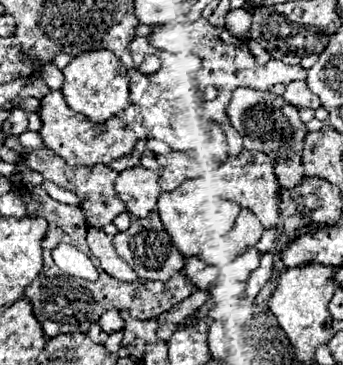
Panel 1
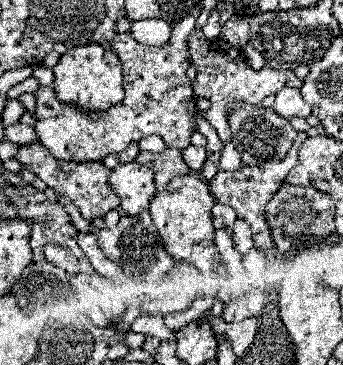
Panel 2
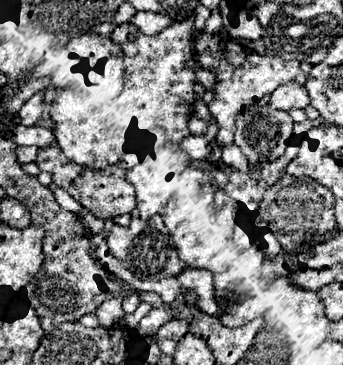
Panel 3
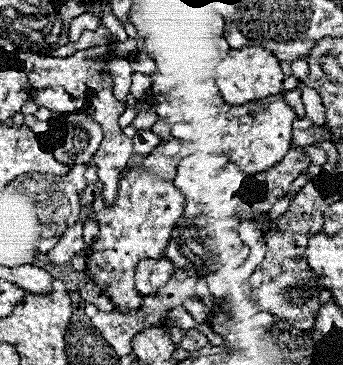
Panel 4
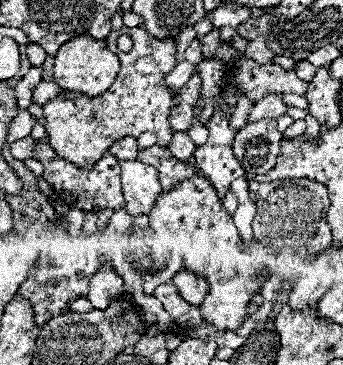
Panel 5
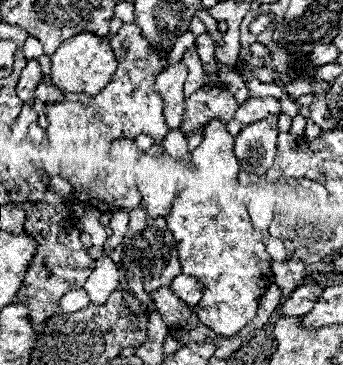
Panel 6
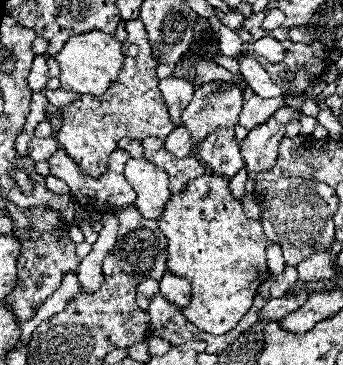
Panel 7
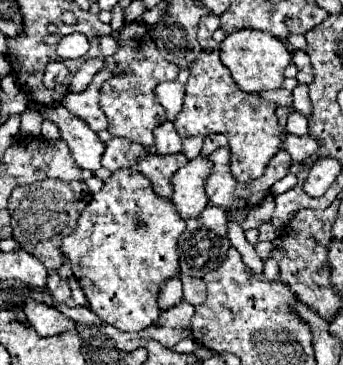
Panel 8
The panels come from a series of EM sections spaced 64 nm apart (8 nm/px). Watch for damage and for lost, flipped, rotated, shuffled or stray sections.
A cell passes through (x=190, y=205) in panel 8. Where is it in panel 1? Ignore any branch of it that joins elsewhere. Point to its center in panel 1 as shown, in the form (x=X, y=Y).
(x=139, y=187)

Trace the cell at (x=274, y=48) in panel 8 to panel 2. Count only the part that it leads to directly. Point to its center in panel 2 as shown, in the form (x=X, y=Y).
(x=89, y=76)

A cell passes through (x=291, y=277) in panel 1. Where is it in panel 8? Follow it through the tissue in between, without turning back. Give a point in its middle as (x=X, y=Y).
(x=55, y=364)

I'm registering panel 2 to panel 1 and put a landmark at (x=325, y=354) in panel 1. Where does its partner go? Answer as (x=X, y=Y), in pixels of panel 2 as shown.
(x=334, y=358)

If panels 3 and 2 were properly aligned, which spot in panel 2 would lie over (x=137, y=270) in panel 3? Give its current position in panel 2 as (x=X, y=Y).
(x=125, y=268)

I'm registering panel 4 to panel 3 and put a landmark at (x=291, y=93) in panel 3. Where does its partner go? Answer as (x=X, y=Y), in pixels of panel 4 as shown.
(x=44, y=92)

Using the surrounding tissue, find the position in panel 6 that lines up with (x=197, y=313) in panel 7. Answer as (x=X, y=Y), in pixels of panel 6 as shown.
(x=205, y=314)

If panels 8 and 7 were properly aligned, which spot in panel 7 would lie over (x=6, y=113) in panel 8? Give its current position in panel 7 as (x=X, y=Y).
(x=336, y=113)

